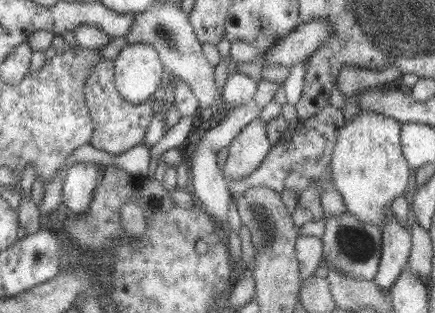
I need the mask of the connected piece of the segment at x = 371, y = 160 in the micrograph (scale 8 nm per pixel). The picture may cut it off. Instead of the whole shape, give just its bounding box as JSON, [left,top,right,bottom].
[328,111,412,228]

